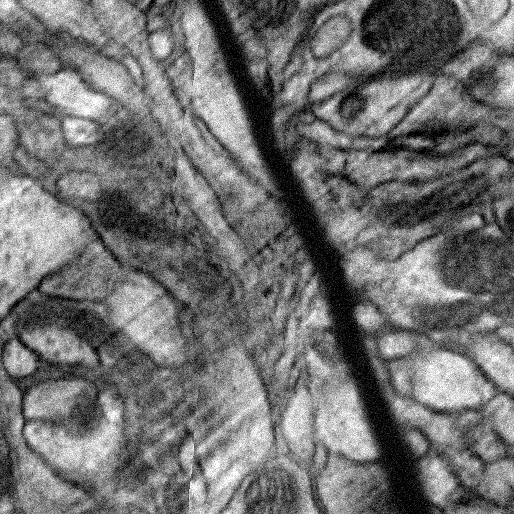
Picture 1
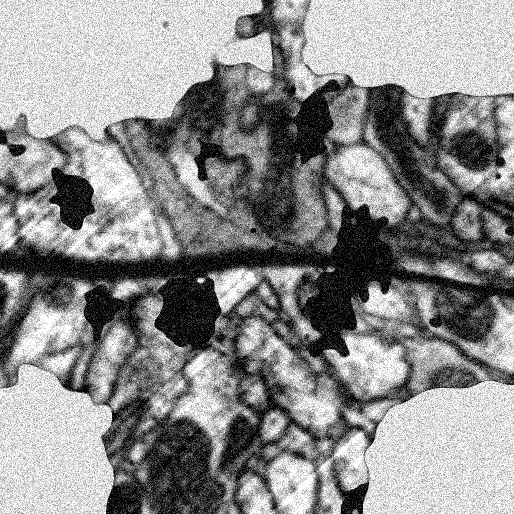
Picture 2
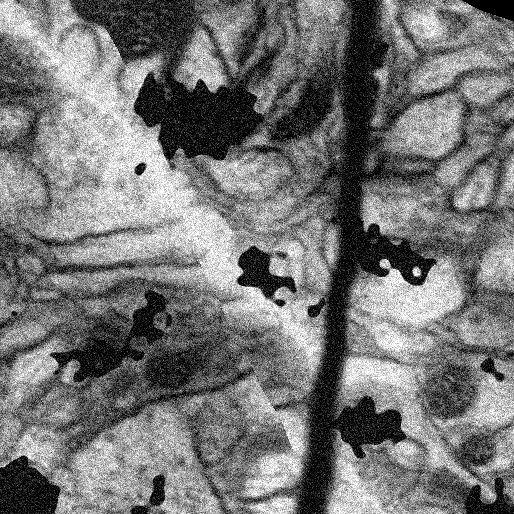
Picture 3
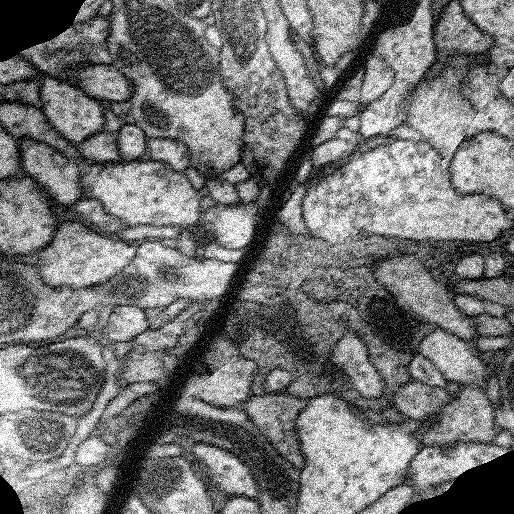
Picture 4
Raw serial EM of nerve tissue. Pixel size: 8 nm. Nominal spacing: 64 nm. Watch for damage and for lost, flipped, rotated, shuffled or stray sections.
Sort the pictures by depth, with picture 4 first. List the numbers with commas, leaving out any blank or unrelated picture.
4, 2, 1, 3

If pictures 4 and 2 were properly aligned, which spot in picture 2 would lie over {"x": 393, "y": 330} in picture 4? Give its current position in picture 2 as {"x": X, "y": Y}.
{"x": 204, "y": 104}

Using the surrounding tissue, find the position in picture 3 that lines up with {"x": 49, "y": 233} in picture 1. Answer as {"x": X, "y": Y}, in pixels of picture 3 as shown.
{"x": 160, "y": 433}

